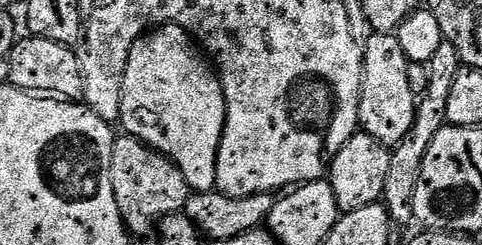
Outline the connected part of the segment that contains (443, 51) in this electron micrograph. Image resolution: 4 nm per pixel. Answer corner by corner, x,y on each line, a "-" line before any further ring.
443,44
429,64
431,82
427,94
418,103
416,120
410,130
409,137
392,151
390,170
387,174
382,195
383,204
389,212
390,219
396,225
399,223
407,226
416,221
413,198
415,188
420,185
422,160
425,159
427,148
432,144
434,137
447,124
447,102
450,100
455,80
458,79
463,69
458,50
450,44

